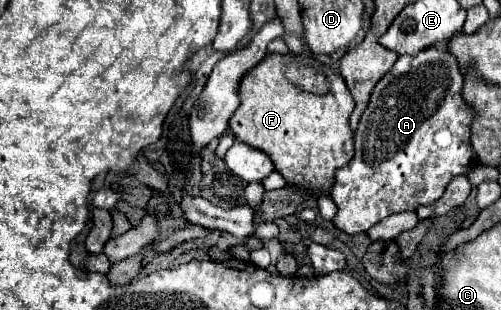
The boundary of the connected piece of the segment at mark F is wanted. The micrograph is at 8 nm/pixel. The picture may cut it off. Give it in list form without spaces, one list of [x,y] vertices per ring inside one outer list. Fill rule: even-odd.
[[[270,54],[242,76],[238,94],[240,108],[230,118],[230,132],[234,132],[238,140],[266,152],[286,182],[304,184],[304,188],[314,188],[318,194],[330,192],[336,168],[348,164],[354,154],[354,134],[348,126],[354,100],[342,76],[332,66],[316,60],[312,54]]]

